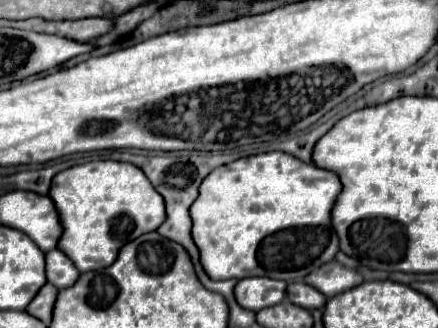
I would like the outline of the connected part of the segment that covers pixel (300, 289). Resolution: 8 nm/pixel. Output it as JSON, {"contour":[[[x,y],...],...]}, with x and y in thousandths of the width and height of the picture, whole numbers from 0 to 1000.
{"contour":[[[683,857],[683,863],[660,863],[655,875],[660,875],[655,912],[660,912],[664,924],[692,936],[692,942],[705,942],[705,948],[715,948],[715,942],[737,942],[737,930],[742,930],[742,918],[747,918],[724,881],[705,875],[701,863],[687,863],[687,857]]]}

